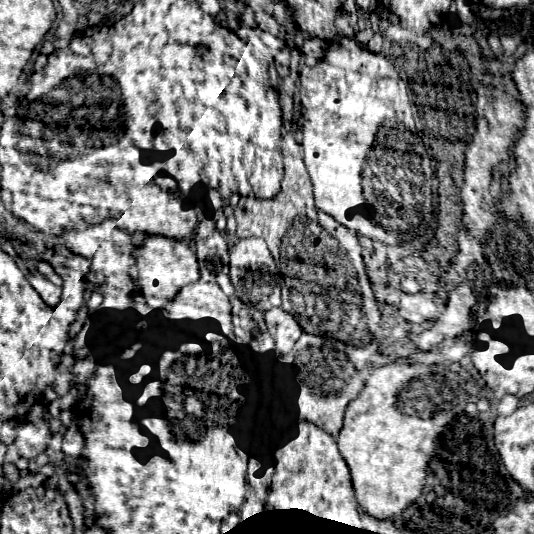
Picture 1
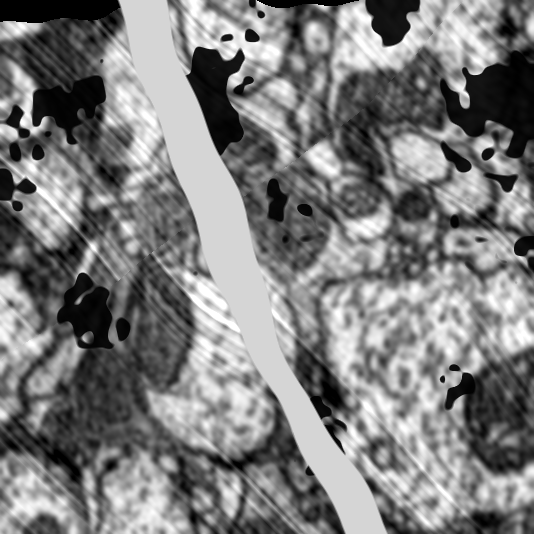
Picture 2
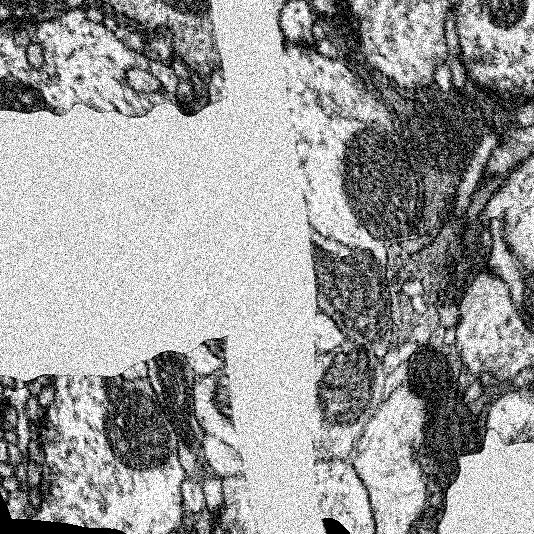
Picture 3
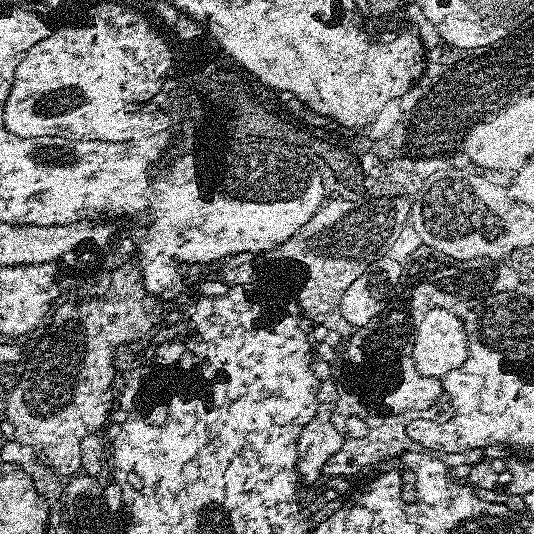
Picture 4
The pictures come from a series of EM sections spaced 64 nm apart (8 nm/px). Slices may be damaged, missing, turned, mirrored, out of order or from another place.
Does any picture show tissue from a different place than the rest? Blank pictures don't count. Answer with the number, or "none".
none

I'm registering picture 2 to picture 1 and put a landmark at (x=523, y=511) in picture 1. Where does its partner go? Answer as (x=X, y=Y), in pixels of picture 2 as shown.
(x=13, y=37)

